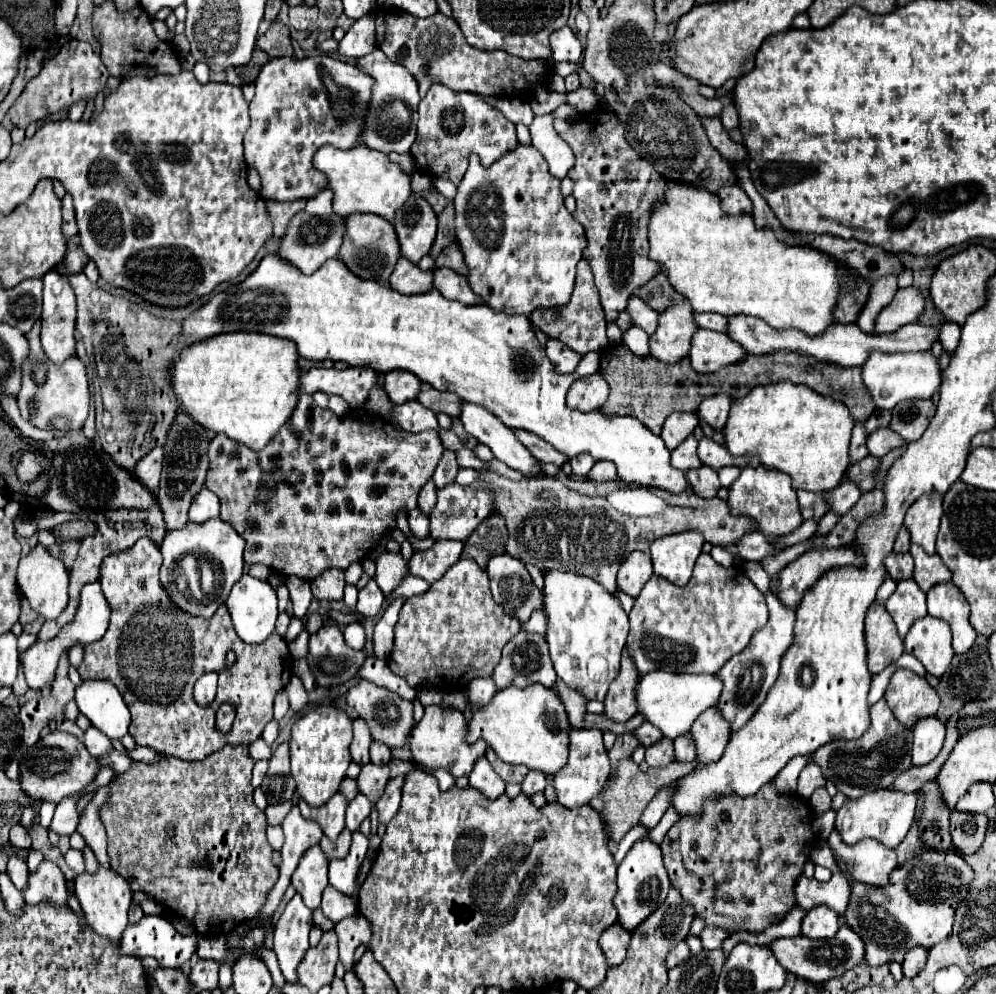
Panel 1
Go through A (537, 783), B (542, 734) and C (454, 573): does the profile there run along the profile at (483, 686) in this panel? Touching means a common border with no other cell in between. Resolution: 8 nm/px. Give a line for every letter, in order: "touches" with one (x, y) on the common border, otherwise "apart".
A: apart
B: touches (483, 705)
C: touches (477, 678)

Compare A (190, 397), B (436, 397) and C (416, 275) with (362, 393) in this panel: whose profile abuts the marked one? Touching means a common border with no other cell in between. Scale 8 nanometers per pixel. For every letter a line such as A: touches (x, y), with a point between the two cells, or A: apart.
A: touches (300, 382)
B: apart
C: apart

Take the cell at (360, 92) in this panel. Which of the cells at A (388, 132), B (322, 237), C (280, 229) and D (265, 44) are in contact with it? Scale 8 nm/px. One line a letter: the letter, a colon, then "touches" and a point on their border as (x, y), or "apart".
A: touches (370, 98)
B: touches (316, 194)
C: touches (286, 201)
D: touches (282, 56)

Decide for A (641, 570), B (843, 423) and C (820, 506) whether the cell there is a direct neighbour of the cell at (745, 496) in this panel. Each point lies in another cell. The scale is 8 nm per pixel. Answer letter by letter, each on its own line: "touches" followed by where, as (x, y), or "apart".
A: apart
B: touches (782, 473)
C: touches (798, 505)

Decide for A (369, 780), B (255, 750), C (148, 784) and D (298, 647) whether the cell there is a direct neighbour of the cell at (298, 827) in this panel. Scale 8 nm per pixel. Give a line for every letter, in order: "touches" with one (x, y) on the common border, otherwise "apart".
A: apart
B: apart
C: touches (264, 900)
D: apart

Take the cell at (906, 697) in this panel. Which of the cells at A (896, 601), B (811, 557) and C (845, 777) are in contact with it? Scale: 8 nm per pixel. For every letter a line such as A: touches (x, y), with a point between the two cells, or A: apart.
A: apart
B: apart
C: touches (893, 714)

